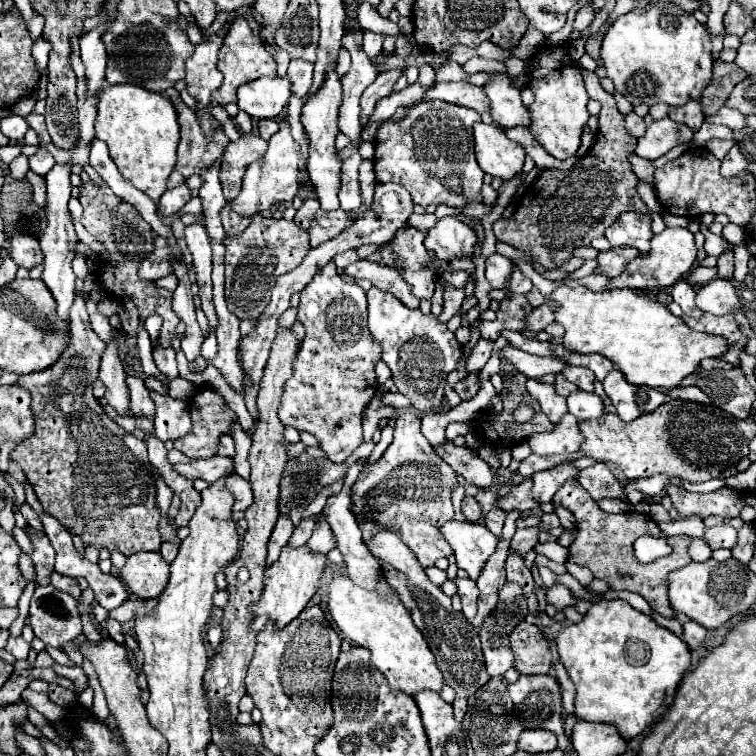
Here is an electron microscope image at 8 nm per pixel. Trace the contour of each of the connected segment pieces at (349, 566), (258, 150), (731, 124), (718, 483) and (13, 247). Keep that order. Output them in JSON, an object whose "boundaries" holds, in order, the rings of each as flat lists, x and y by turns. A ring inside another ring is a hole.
{"boundaries":[[[358,460,348,470,348,474,344,476,344,488,338,492,338,494,332,494,322,510,322,516,326,518,326,522,330,524,334,536,336,536,336,548,342,552,344,556,344,562,346,562,346,572,350,578,354,578,356,582,360,582,360,586,364,588,372,588,376,586,376,580,382,578,382,572,380,572,380,562,370,554,370,550,362,544,362,532,356,524,356,518,350,510,350,488,354,486,354,482,358,480,360,476,360,470,363,468,363,464]],[[242,134,236,142,230,142,222,154,222,166,220,166,220,182,222,182,222,190,224,190,224,198,226,200,234,200,240,194,240,182,242,176,246,172,246,166,250,166,254,160,262,158,266,150,266,140,262,140,256,134]],[[720,108,718,114,708,116,706,120,708,122,720,122,720,124,724,124,728,128,734,128,734,130,742,130,744,128,744,116,738,110,732,110,732,108]],[[715,478,701,483,691,483,687,480,680,479,680,483,686,490,700,493,716,491,725,486,725,480,722,480,721,478]],[[14,230,12,238,10,238,10,256,18,266,28,268,28,270,34,268,36,264,42,262,42,250,40,250,38,238,26,236,26,234]]]}

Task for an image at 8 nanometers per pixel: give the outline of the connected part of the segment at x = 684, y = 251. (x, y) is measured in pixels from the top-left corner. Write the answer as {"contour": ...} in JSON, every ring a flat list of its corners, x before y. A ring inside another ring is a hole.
{"contour":[[664,228,660,234,654,234,652,248,646,256,638,256,626,266,626,274,610,280,610,288,630,288,630,290,646,290,660,292,672,288,680,278,684,278,696,260,696,244,694,234,688,228]]}

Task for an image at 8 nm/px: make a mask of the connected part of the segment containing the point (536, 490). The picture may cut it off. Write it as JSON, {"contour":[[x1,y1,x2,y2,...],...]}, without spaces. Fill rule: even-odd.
{"contour":[[560,464,556,468,538,472,532,476,534,486,532,486,532,498,538,500,538,504,546,504,552,502,552,496,556,494,556,490,568,480,568,478,576,478,576,468,570,464]]}

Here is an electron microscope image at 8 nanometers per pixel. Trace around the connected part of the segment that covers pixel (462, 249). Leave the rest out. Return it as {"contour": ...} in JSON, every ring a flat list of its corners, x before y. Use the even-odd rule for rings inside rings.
{"contour":[[446,216,438,220,434,228,428,230,424,246,428,250,434,250,438,258,450,260,462,254,472,254,472,248,476,242,478,238,472,228,468,228,456,218]]}

